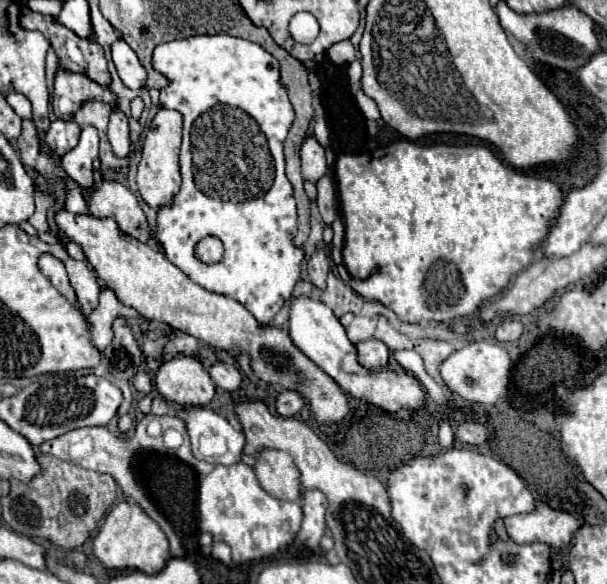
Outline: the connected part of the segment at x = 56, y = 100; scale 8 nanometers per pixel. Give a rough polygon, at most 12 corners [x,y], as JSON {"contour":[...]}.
{"contour":[[56,71],[52,105],[70,119],[94,99],[114,105],[110,91],[84,73]]}

